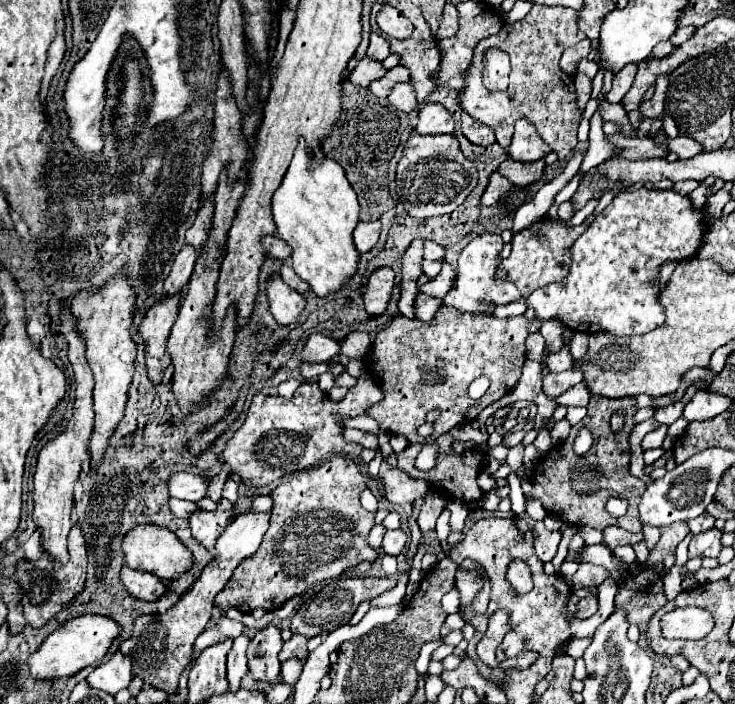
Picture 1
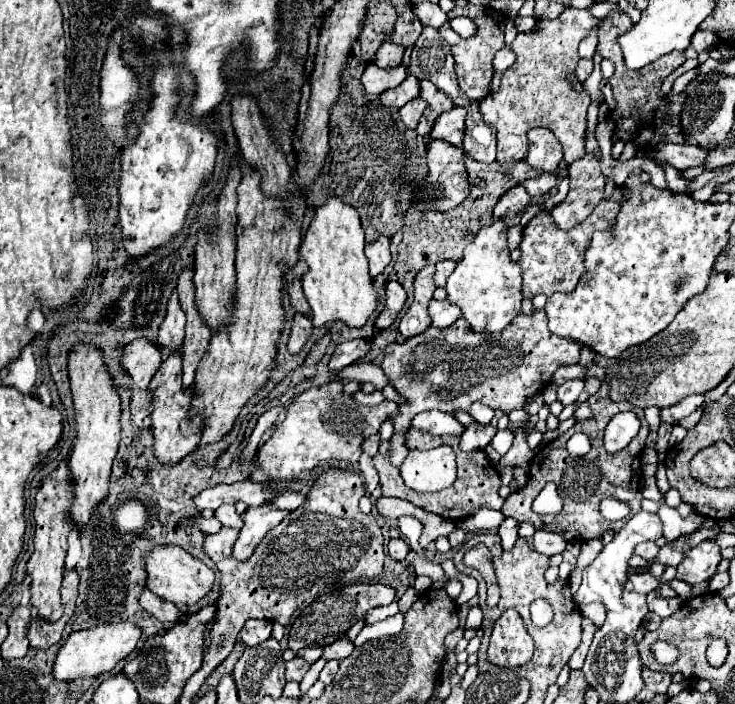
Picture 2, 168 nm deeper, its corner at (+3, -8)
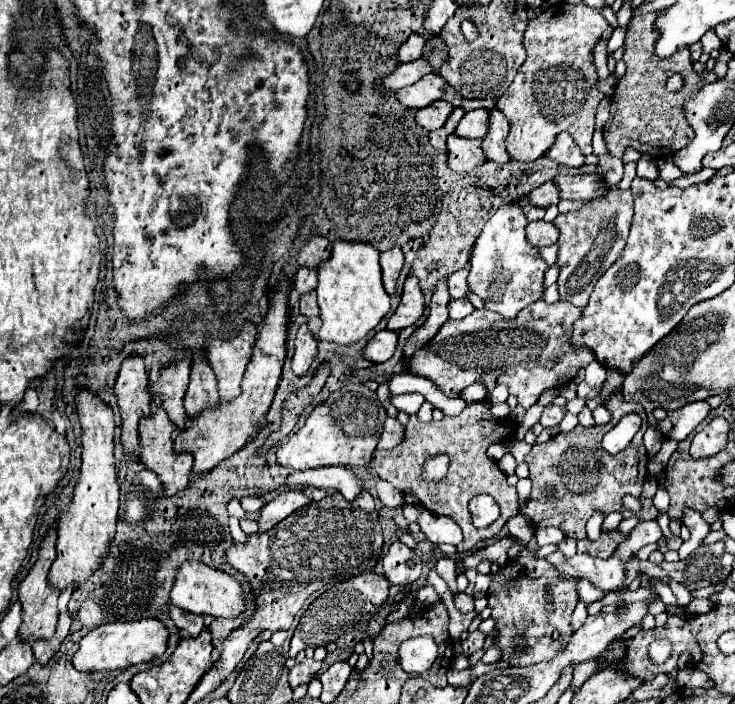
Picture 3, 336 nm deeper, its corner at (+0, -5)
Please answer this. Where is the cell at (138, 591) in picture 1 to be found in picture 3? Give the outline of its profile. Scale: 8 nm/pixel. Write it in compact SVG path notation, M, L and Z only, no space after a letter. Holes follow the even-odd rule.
M169 606L169 616L171 616L171 620L175 622L175 626L177 626L181 632L189 634L191 638L195 638L201 630L205 630L205 620L203 620L201 616L197 616L197 614L187 614L187 612L179 610L177 606Z

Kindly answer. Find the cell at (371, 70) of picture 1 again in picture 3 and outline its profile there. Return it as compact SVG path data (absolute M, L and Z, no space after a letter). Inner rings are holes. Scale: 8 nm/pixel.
M425 58L415 60L415 62L407 62L407 64L401 64L393 74L385 76L383 86L387 90L397 92L397 90L401 90L405 86L415 84L419 78L423 78L425 74L431 74L431 72L433 72L433 68L429 66L429 62Z

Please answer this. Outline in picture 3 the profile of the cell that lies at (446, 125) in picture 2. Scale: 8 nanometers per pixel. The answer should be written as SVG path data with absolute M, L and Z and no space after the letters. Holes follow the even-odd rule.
M479 108L465 112L455 134L463 138L483 138L487 130L489 130L489 110Z

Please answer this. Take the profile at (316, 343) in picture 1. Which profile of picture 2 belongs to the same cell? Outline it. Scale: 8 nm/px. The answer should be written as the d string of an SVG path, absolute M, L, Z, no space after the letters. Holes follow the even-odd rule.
M354 339L354 341L340 343L334 349L334 353L332 353L330 361L328 361L328 367L332 371L340 371L340 369L356 363L358 359L362 359L368 353L368 349L370 349L370 343L366 339Z

